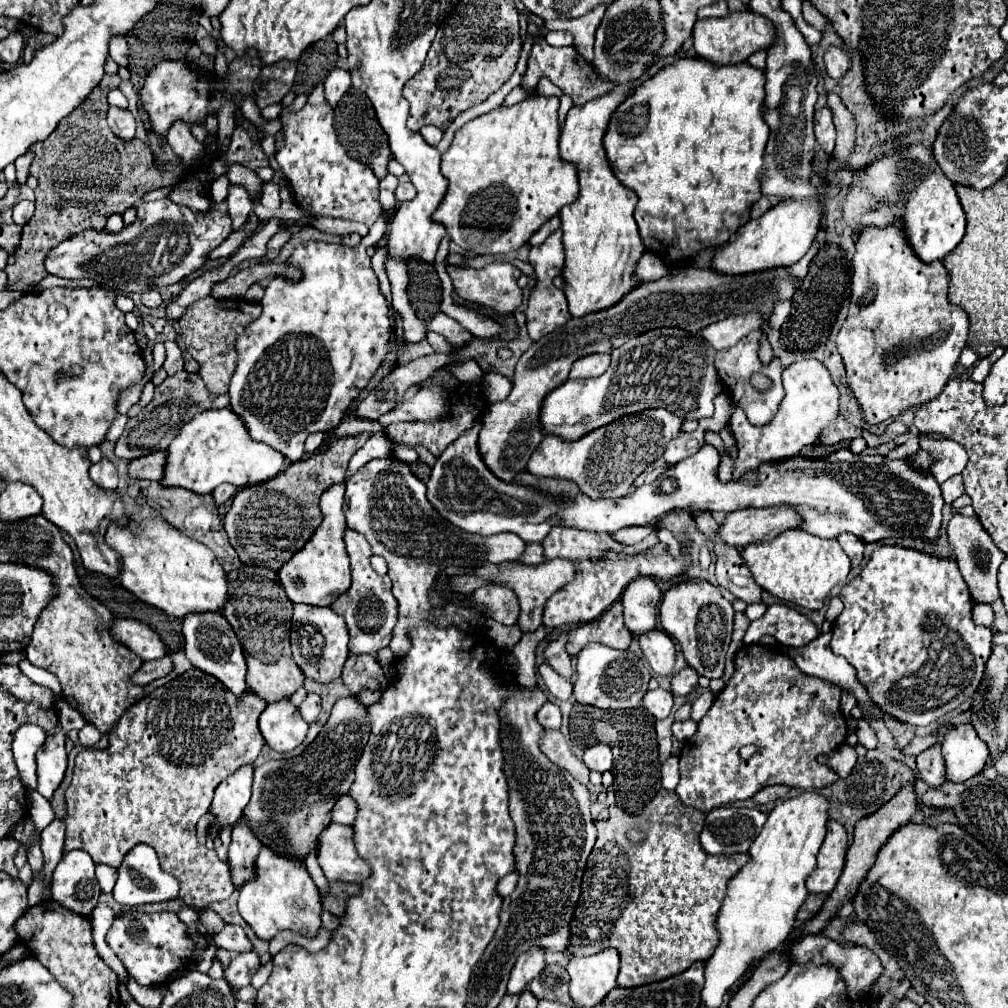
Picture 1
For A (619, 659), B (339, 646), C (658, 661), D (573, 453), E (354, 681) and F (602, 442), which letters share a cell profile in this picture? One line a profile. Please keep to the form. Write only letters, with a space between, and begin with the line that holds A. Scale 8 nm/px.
A
B
C
D F
E

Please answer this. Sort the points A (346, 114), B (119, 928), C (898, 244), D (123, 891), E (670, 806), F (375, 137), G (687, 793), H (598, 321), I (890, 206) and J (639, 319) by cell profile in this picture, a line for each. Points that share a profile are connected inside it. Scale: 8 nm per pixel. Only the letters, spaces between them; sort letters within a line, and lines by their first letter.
A F
B
C
D
E
G
H J
I

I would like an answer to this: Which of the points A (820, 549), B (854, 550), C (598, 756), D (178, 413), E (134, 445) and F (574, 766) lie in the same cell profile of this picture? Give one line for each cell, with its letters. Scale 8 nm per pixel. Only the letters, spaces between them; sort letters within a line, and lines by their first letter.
A
B
C
D E
F

